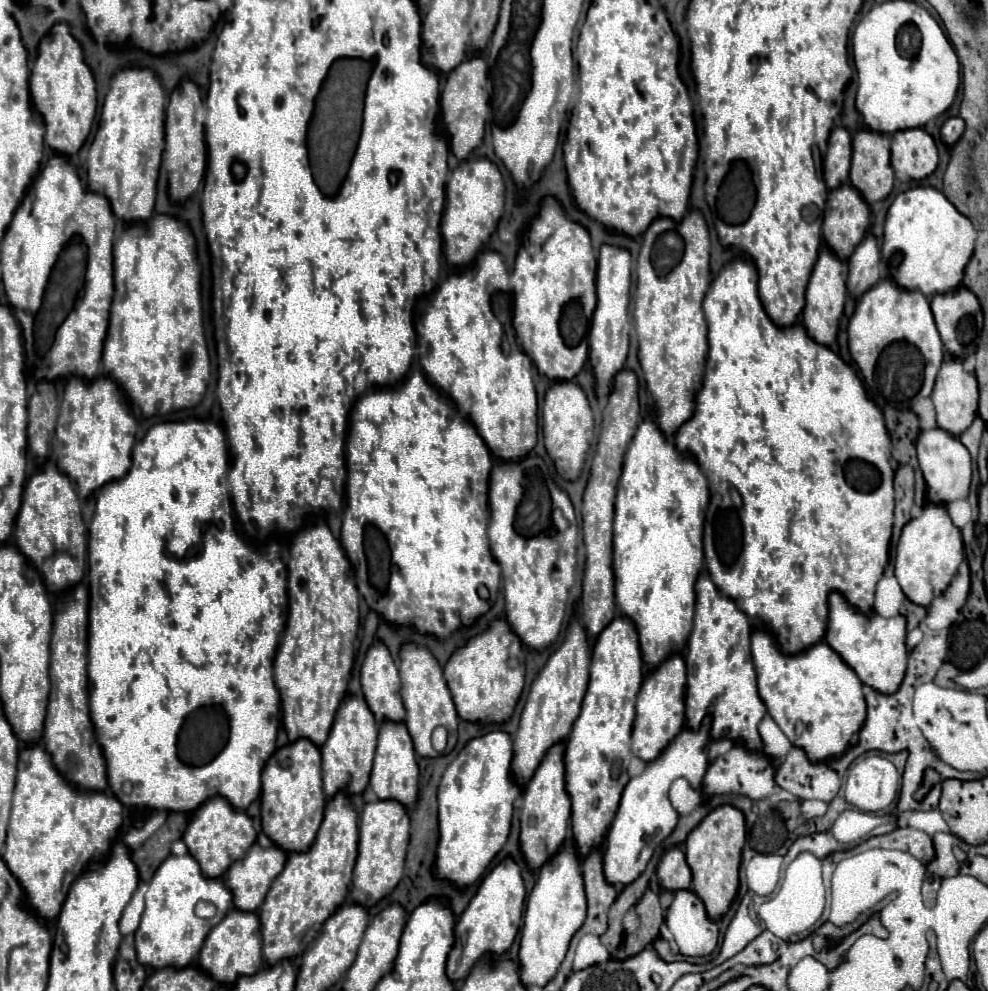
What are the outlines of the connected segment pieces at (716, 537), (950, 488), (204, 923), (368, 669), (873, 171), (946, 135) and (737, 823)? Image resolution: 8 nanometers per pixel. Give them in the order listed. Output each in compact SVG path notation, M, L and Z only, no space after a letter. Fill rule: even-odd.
M737 258L729 262L713 280L705 300L703 312L709 326L709 356L703 376L703 386L695 398L693 418L687 420L675 434L673 442L679 452L693 454L701 472L709 480L711 500L705 518L705 566L709 578L719 588L723 598L735 598L739 608L749 614L749 618L759 620L765 630L777 632L777 644L783 654L799 654L825 638L827 616L829 616L829 594L839 592L857 612L869 614L873 610L873 596L877 582L883 576L887 558L889 558L889 540L893 530L893 468L891 468L891 440L883 422L879 408L867 398L861 380L835 352L813 342L803 326L777 328L763 310L763 304L757 296L757 270L749 260ZM731 488L735 488L743 500L743 506L737 508L731 500Z
M941 428L923 430L917 442L917 458L927 484L927 500L931 504L951 504L967 498L971 484L971 456L959 438L949 436Z
M189 854L169 856L157 868L145 894L145 912L135 932L137 960L153 970L169 968L169 964L173 964L173 968L187 968L195 964L205 936L227 916L227 912L231 910L231 900L233 896L227 890L223 878L205 878L199 864ZM201 900L211 902L217 908L217 914L213 918L205 920L193 914L195 904Z
M383 644L369 648L361 668L361 690L377 722L403 722L405 708L399 694L399 672Z
M871 130L855 134L849 182L867 204L887 198L895 174L889 164L889 138L885 134Z
M959 116L949 118L941 128L941 140L943 140L945 146L953 146L961 138L963 132L965 132L965 122Z
M733 806L713 810L685 840L687 864L693 872L693 892L703 900L707 916L719 920L731 906L739 888L741 848L745 842L745 816Z

